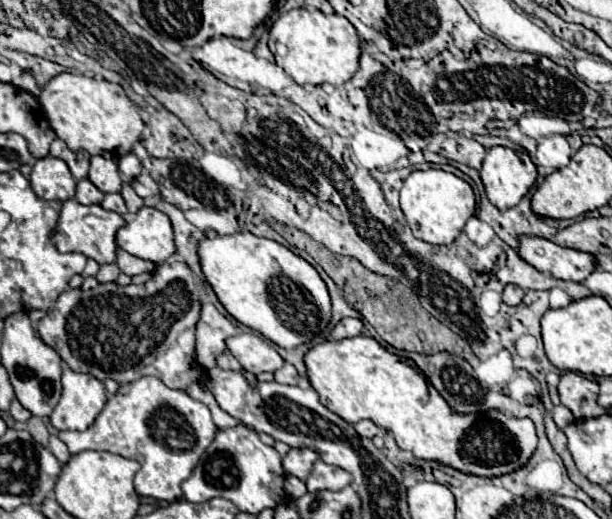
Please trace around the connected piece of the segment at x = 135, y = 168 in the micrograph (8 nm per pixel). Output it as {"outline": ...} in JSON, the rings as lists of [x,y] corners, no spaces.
{"outline":[[[127,153],[119,159],[119,169],[123,177],[137,177],[141,173],[141,161],[137,159],[135,153]]]}

